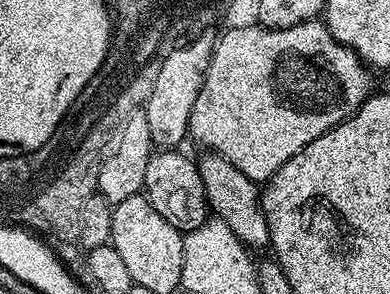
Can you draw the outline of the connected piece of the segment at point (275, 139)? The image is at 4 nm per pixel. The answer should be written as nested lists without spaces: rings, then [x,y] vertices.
[[[322,20],[297,23],[288,29],[268,29],[256,24],[236,29],[224,28],[222,32],[219,41],[217,37],[211,50],[211,62],[203,77],[203,86],[197,95],[197,103],[193,103],[189,137],[192,142],[195,140],[197,144],[204,145],[204,150],[220,153],[225,159],[229,159],[229,163],[233,163],[233,167],[237,167],[237,171],[241,171],[241,175],[245,175],[250,181],[266,183],[288,159],[300,153],[309,143],[313,143],[313,139],[317,139],[322,133],[332,129],[334,125],[340,125],[348,117],[354,115],[359,106],[365,104],[367,98],[372,96],[373,88],[371,89],[370,77],[372,74],[369,72],[368,66],[364,65],[363,60],[349,47],[335,41]]]

